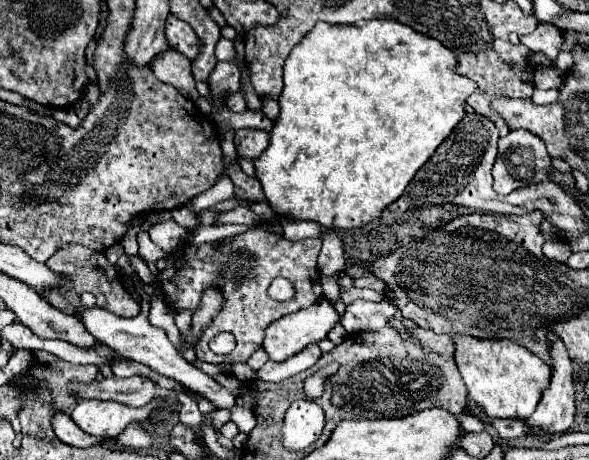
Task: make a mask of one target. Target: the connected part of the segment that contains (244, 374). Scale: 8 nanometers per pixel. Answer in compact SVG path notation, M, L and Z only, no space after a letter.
M230 363L232 365L232 375L238 377L240 381L252 381L256 375L254 371L248 371L248 363Z

